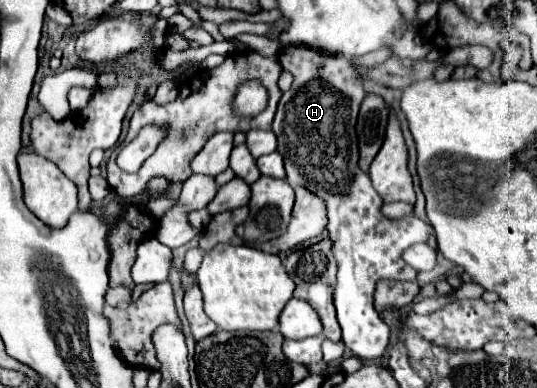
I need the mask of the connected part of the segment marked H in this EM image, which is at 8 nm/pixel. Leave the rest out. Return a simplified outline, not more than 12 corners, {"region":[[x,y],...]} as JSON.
{"region":[[284,45],[274,117],[286,181],[326,199],[342,341],[380,359],[378,279],[434,233],[388,219],[358,165],[366,97],[340,55]]}

